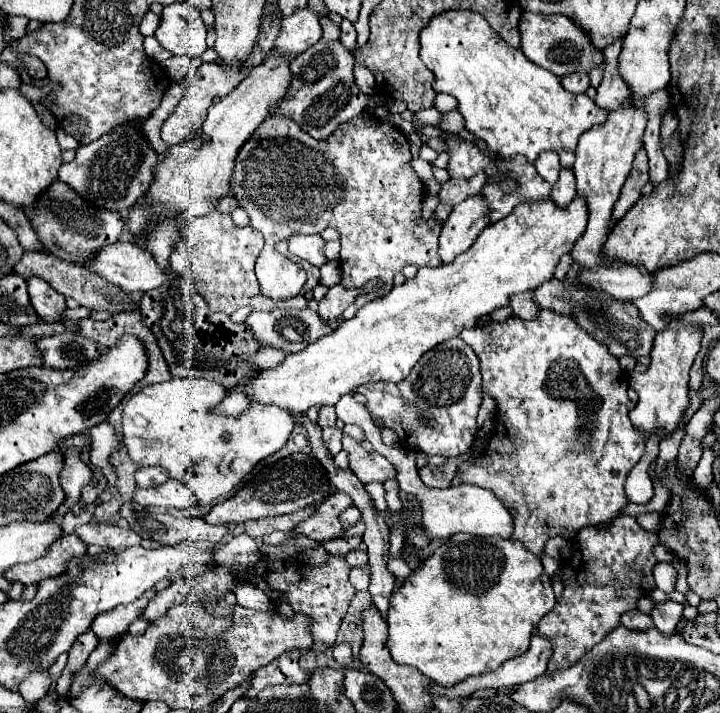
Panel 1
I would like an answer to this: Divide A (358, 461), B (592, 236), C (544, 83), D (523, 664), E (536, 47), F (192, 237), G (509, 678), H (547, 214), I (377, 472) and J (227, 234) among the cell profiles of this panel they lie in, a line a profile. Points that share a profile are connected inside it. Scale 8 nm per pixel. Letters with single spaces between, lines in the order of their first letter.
A I
B
C
D G
E
F J
H

